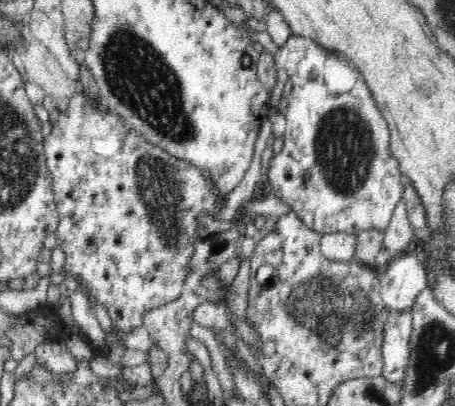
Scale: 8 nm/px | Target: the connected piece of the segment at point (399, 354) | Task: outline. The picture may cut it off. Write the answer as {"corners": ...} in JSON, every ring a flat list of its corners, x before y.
{"corners":[[389,311,383,319,382,375,391,383,402,384,408,363,412,314,409,311]]}

